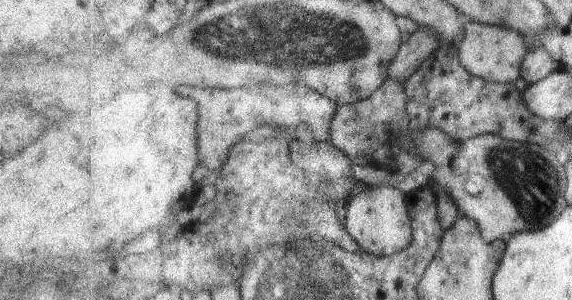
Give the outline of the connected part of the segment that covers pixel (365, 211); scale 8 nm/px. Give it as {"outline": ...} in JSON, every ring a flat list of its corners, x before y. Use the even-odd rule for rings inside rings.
{"outline":[[393,186,374,187,374,191,362,191,348,209,348,229,363,251,380,257,399,254,415,241,415,229,407,205,407,194]]}

